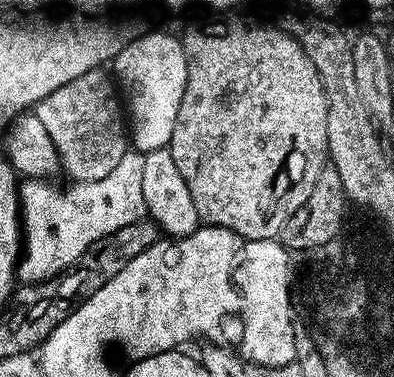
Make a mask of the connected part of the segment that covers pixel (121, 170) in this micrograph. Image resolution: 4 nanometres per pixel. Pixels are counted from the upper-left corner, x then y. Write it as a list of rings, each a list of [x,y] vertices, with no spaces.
[[[129,152],[118,160],[114,172],[97,182],[77,182],[69,190],[60,191],[51,181],[24,180],[19,183],[20,216],[22,219],[22,257],[18,263],[18,278],[21,283],[47,282],[72,269],[72,265],[98,240],[141,221],[145,217],[142,196],[142,168],[144,154]]]

